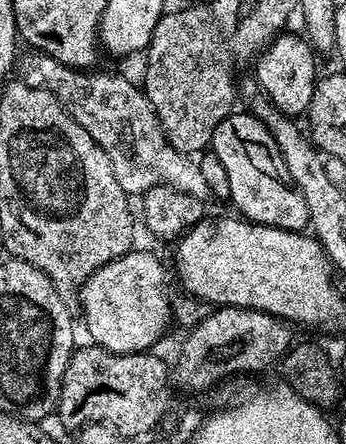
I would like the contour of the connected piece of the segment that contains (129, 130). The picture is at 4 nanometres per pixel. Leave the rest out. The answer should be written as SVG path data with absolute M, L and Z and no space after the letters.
M30 50L27 53L23 60L21 57L17 61L17 75L27 84L48 89L71 118L92 134L100 150L108 154L120 190L138 198L152 190L152 186L172 186L203 201L210 196L198 160L170 145L152 102L139 85L137 88L128 77L117 76L114 72L69 68L43 52Z

